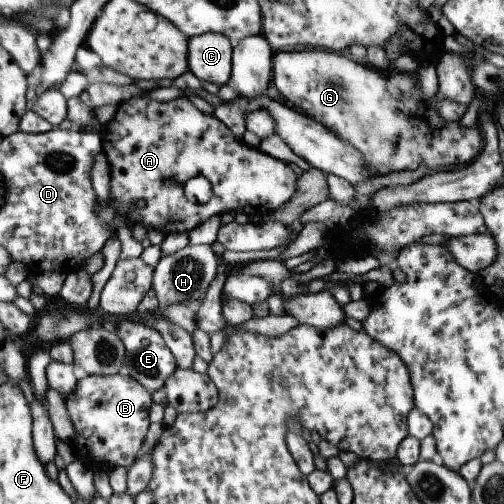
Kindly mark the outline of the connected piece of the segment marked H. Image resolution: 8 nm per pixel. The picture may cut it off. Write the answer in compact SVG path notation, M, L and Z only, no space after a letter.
M202 244L186 247L169 256L163 256L154 266L154 283L152 289L159 296L160 307L173 306L173 304L193 304L202 301L208 293L213 280L219 274L221 259L213 252L211 245Z

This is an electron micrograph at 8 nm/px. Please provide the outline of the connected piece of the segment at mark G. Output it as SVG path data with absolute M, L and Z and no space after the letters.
M301 50L301 78L299 51L276 53L273 81L287 104L349 142L367 162L367 174L371 177L394 170L415 170L419 164L433 172L441 166L465 166L482 149L482 136L475 125L447 124L435 112L439 100L468 104L478 93L473 80L469 80L467 64L469 54L459 56L440 51L436 65L437 92L428 99L421 97L419 84L407 72L357 64L323 50Z

